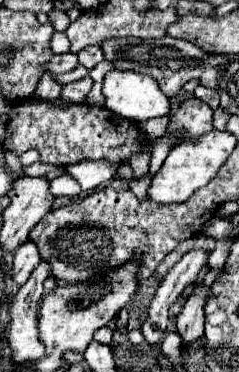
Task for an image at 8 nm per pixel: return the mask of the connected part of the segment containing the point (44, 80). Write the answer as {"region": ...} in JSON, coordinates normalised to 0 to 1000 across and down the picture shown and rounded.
{"region":[[[188,194],[146,242],[151,255],[184,269],[234,269],[251,261],[259,228],[222,212],[222,199]]]}

